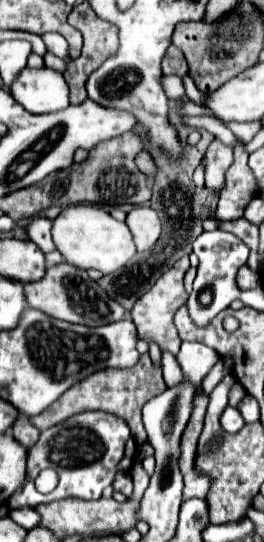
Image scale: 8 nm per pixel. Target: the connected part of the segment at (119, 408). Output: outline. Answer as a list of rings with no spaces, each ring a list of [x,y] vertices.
[[[142,354],[140,364],[136,364],[136,368],[108,368],[108,372],[96,372],[96,376],[88,376],[88,380],[74,384],[72,388],[68,388],[68,392],[64,392],[64,396],[60,396],[60,400],[56,400],[56,404],[52,404],[52,408],[44,410],[40,416],[30,416],[30,422],[38,430],[46,430],[78,412],[104,410],[104,412],[122,416],[128,422],[136,442],[142,446],[146,442],[146,430],[142,426],[142,416],[140,416],[142,406],[152,396],[158,396],[164,390],[166,390],[166,382],[162,378],[160,366],[154,366],[150,356]]]

